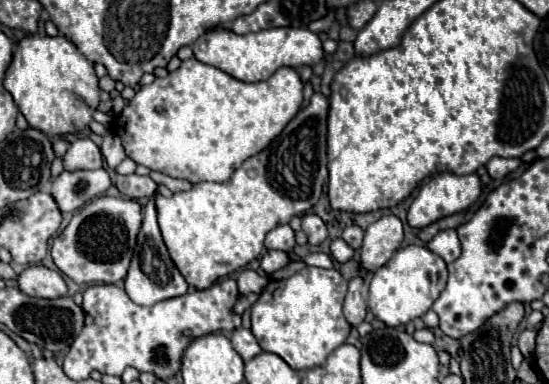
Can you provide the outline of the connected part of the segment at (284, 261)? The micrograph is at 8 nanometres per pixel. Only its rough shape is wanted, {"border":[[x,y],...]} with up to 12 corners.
{"border":[[266,251],[260,259],[264,273],[274,273],[290,263],[286,251]]}

